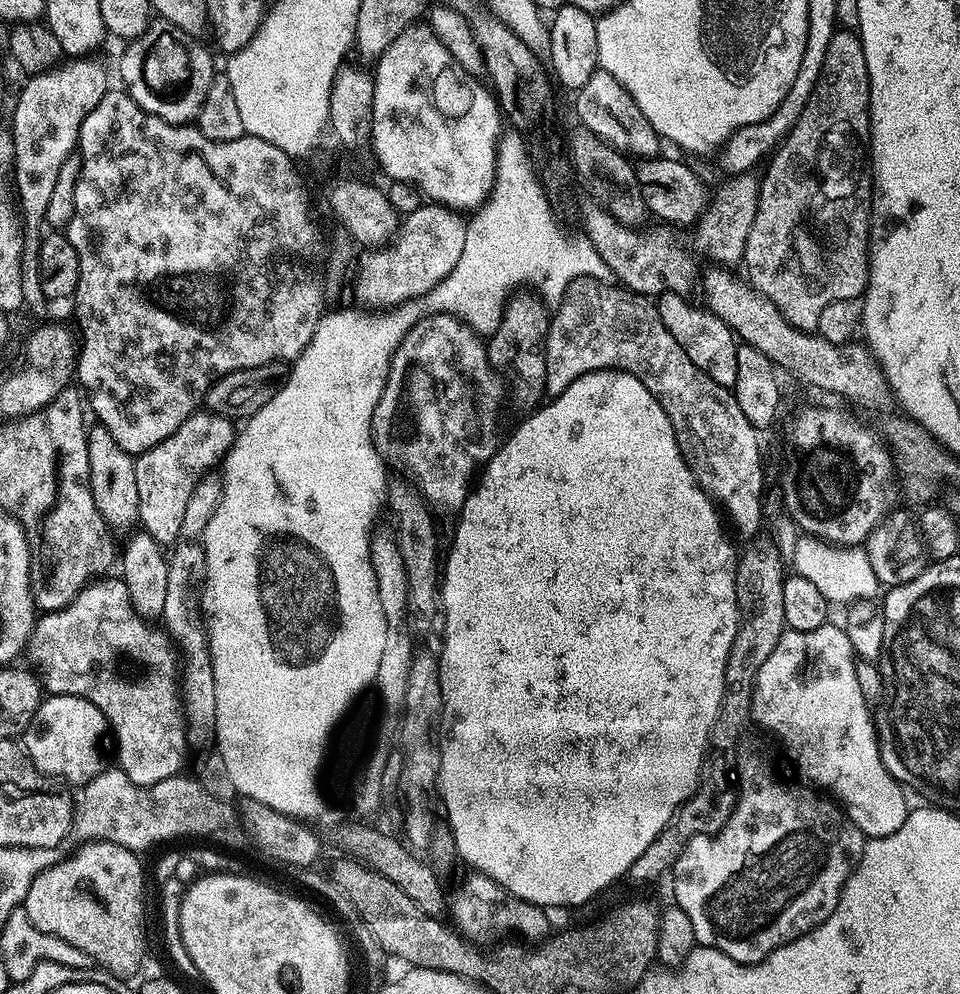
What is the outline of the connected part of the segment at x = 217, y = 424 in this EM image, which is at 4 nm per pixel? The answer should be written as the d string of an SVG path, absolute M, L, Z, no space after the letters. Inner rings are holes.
M197 410L193 412L170 438L158 442L149 452L143 452L135 457L136 477L138 478L138 506L140 507L139 523L143 531L148 532L162 546L175 544L178 534L182 530L182 514L186 514L186 502L190 502L190 494L194 486L209 470L221 463L224 457L232 449L232 443L236 441L237 429L232 428L233 421L227 416L219 416L217 412Z

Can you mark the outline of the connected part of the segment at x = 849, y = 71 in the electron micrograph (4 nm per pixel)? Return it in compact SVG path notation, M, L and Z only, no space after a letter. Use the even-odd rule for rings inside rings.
M837 30L830 38L830 46L826 46L826 62L822 62L818 82L798 118L798 122L788 131L779 147L771 153L767 164L768 169L765 170L764 176L762 175L760 180L758 214L754 214L754 226L750 226L750 238L746 238L742 268L748 271L747 283L773 303L782 314L782 318L786 318L786 322L790 322L790 326L795 328L800 324L797 329L799 332L815 333L818 317L821 316L824 307L830 306L830 302L863 297L864 289L868 287L868 229L872 219L872 174L868 143L868 67L866 66L864 47L855 31Z

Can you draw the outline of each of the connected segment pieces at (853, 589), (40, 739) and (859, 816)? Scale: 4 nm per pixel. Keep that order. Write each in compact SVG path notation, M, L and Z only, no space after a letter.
M802 534L799 535L795 552L790 560L794 563L795 573L814 583L822 596L832 604L836 602L850 604L861 599L873 599L877 595L876 590L879 591L880 588L877 575L870 565L869 556L860 546L828 544L816 536Z
M52 694L41 699L40 705L37 706L32 721L22 733L22 747L28 753L32 765L41 774L69 785L83 786L102 770L100 739L103 738L104 732L106 736L106 721L98 706L81 696Z
M823 624L818 626L818 630L782 632L770 656L759 661L756 685L752 688L750 716L755 723L757 720L762 727L769 728L784 743L793 766L800 771L799 779L831 797L865 837L892 836L894 830L908 820L910 805L904 797L905 789L888 773L882 762L873 713L863 700L855 674L858 657L843 627L836 625L835 628L834 624Z

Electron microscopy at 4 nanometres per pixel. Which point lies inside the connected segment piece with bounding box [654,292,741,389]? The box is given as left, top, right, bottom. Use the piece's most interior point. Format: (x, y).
(711, 345)

